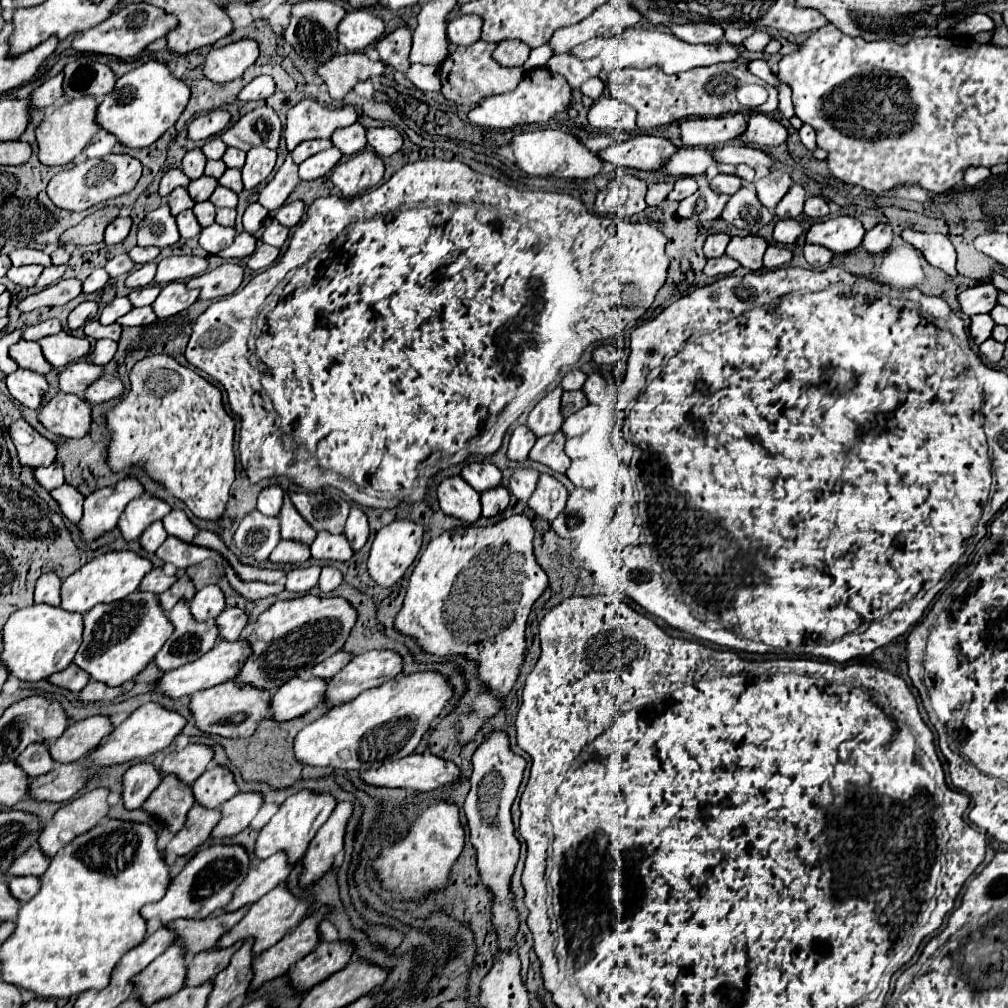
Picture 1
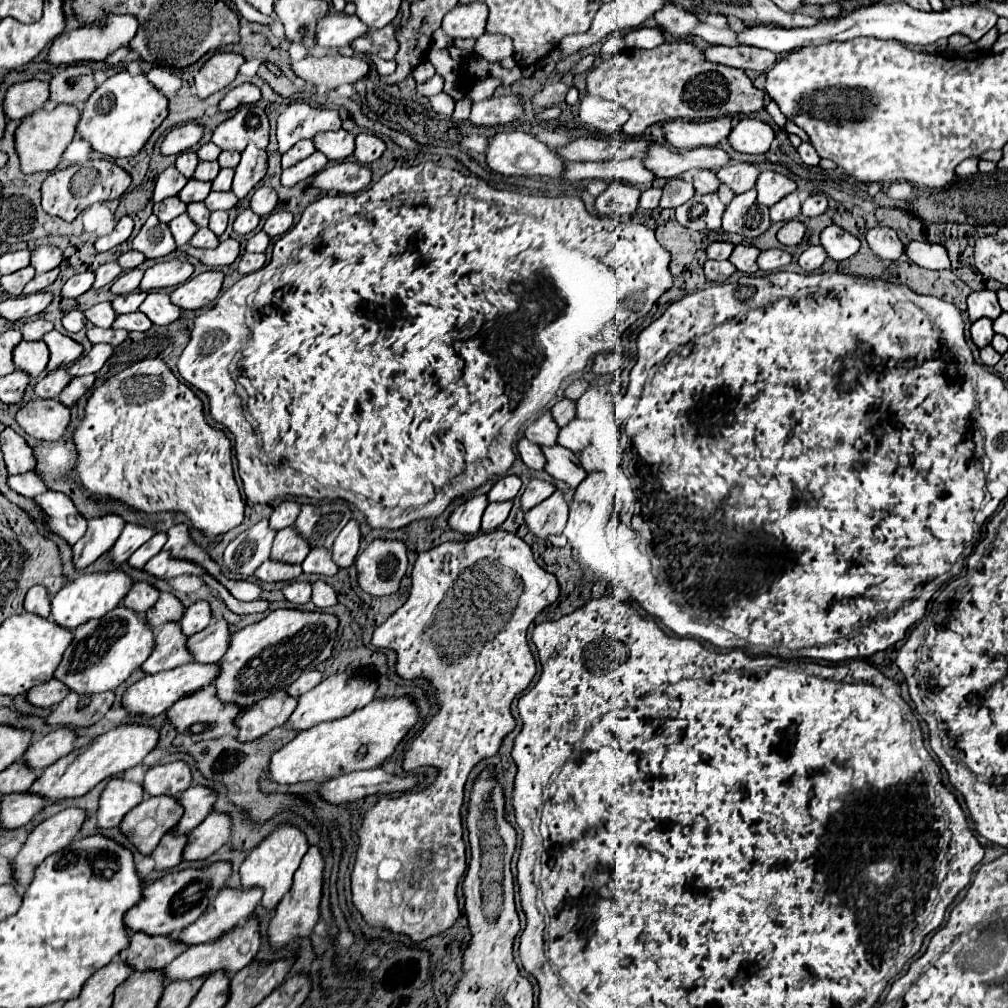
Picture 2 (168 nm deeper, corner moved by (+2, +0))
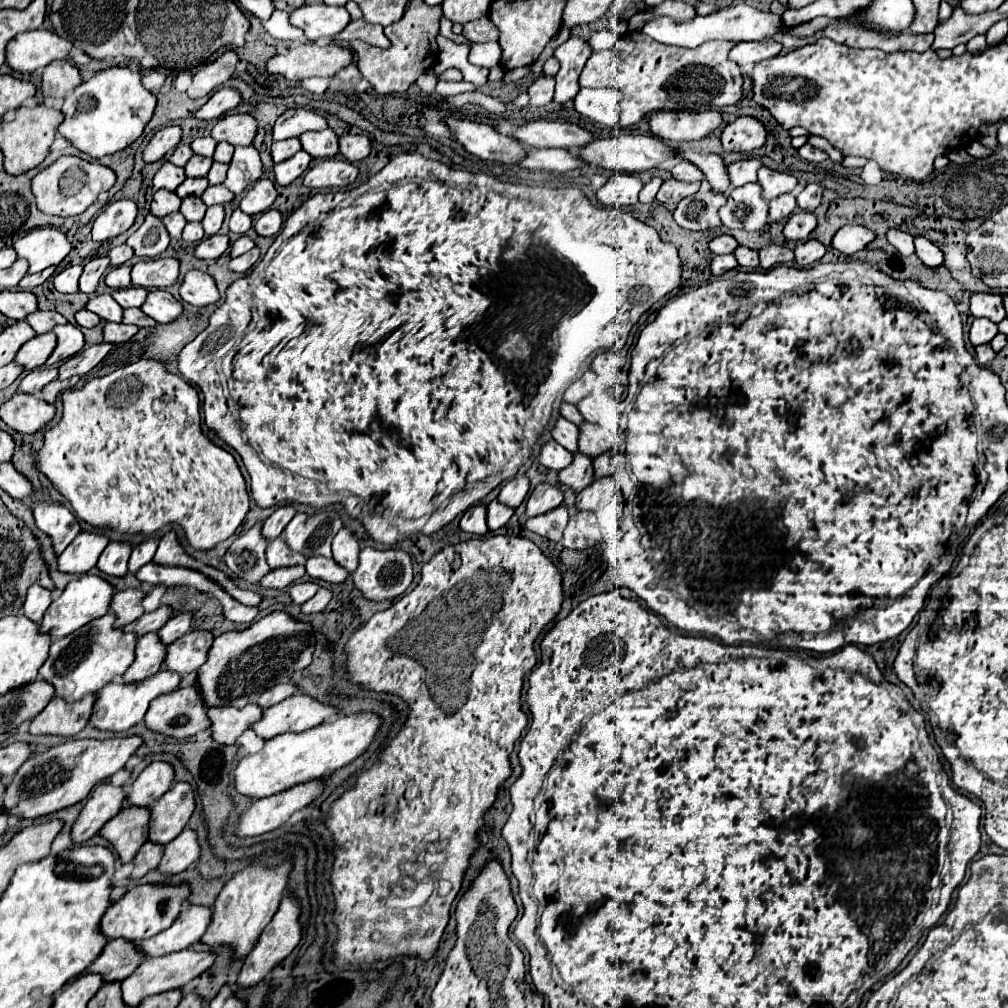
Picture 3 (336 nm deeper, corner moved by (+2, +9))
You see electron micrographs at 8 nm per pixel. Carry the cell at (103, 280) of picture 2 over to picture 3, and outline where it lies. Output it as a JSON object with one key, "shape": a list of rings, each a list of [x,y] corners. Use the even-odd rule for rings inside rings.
{"shape":[[[94,257],[84,265],[84,273],[80,277],[80,291],[84,293],[92,293],[100,281],[100,277],[106,273],[106,269],[110,267],[110,259],[108,257]]]}

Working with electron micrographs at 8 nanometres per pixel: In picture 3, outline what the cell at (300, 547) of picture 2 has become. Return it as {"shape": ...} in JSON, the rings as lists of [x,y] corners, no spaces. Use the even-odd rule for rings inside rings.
{"shape":[[[276,537],[274,541],[268,543],[266,549],[266,559],[270,567],[288,567],[288,565],[304,565],[306,557],[298,555],[296,551],[290,551],[290,547],[286,547],[286,541],[282,537]]]}

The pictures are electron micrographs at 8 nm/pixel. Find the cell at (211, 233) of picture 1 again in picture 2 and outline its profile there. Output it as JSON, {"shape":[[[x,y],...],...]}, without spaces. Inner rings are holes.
{"shape":[[[200,228],[194,238],[190,240],[190,244],[194,248],[216,248],[218,246],[218,236],[214,236],[214,232],[210,232],[210,228]]]}

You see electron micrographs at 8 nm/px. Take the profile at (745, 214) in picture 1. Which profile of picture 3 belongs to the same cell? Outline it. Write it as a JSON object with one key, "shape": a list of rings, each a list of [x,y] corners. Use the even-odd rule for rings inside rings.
{"shape":[[[750,183],[734,189],[728,203],[720,207],[720,219],[728,229],[760,231],[768,223],[768,201],[762,197],[762,187]]]}

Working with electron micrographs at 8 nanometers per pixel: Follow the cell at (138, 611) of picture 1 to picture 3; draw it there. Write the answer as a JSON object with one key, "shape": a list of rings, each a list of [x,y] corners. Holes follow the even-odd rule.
{"shape":[[[108,611],[100,619],[86,623],[78,631],[62,639],[56,639],[50,645],[50,655],[40,669],[40,677],[54,685],[58,697],[66,699],[68,703],[74,703],[88,693],[100,691],[104,685],[112,681],[114,675],[124,673],[132,665],[138,635],[124,633],[124,629],[122,627],[116,629],[114,623],[116,615],[114,611]]]}

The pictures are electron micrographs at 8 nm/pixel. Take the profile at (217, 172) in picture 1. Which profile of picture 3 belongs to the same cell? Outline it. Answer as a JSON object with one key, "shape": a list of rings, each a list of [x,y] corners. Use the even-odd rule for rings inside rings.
{"shape":[[[194,155],[190,159],[190,163],[186,163],[186,175],[188,177],[206,177],[210,167],[212,167],[214,159],[212,157],[202,157],[202,155]]]}

